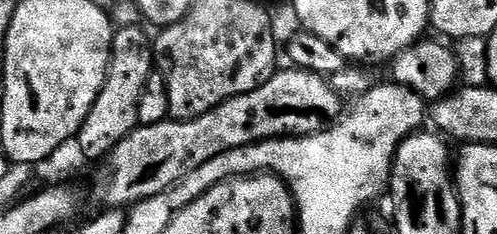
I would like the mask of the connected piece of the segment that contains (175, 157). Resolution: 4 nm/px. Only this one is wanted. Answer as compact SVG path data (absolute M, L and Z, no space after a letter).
M301 69L279 70L267 83L252 89L252 93L244 93L221 103L214 111L204 113L195 119L167 121L139 126L116 149L106 156L98 176L94 179L94 199L102 209L126 209L131 205L143 203L146 199L164 193L170 187L175 187L188 173L200 169L204 161L212 161L220 153L228 149L243 147L249 143L262 143L266 139L281 139L295 135L315 135L324 131L332 123L337 123L344 114L342 99L330 88L329 78L317 75L314 71Z

